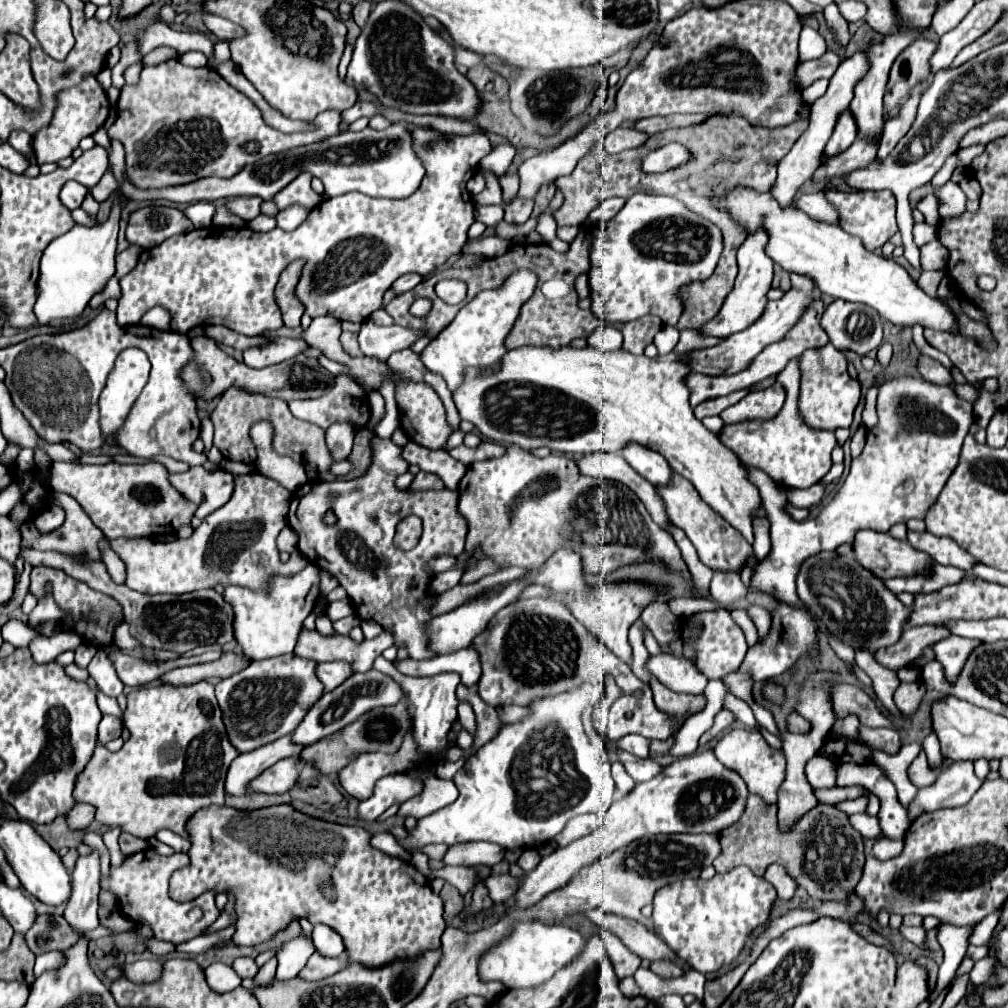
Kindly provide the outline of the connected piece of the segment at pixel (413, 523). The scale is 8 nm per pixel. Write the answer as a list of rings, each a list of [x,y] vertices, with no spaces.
[[[410,514],[398,522],[394,544],[402,550],[410,550],[418,544],[420,536],[422,536],[422,520],[418,516]]]

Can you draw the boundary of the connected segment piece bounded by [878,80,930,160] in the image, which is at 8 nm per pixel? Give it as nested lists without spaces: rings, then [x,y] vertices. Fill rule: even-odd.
[[[926,80],[924,84],[920,84],[920,88],[916,88],[914,96],[910,96],[910,100],[904,102],[904,108],[900,108],[900,112],[886,122],[886,126],[884,126],[884,136],[882,136],[880,148],[878,148],[878,158],[880,158],[880,160],[884,160],[884,158],[890,154],[890,150],[894,150],[896,144],[902,140],[902,136],[908,132],[912,120],[916,118],[916,104],[920,102],[920,94],[924,92],[924,88],[926,88],[928,84],[930,84],[928,80]]]

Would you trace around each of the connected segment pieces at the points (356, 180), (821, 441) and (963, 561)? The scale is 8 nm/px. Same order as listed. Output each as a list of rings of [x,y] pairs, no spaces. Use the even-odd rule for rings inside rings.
[[[392,122],[386,130],[364,128],[360,132],[340,132],[324,142],[292,148],[288,152],[270,154],[256,164],[242,168],[232,178],[200,178],[180,186],[140,190],[124,184],[122,192],[134,200],[170,200],[170,202],[200,202],[200,200],[220,200],[234,196],[260,196],[262,200],[272,200],[284,186],[288,186],[300,172],[312,172],[320,178],[326,188],[326,196],[340,196],[346,192],[362,192],[376,198],[408,198],[414,194],[426,176],[424,164],[414,150],[412,132],[400,122]]]
[[[798,388],[786,390],[784,408],[776,418],[724,426],[718,436],[740,456],[740,460],[744,460],[748,466],[764,470],[784,488],[808,488],[822,480],[832,466],[830,454],[838,444],[834,432],[816,430],[804,424],[798,410]]]
[[[908,530],[908,542],[912,548],[930,554],[938,564],[950,564],[950,566],[970,570],[972,564],[976,562],[950,538],[940,538],[930,532],[910,532]]]

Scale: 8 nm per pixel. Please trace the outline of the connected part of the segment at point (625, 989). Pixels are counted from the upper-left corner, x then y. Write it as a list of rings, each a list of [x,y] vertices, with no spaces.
[[[630,976],[630,978],[622,978],[620,980],[620,990],[622,990],[622,994],[624,996],[628,996],[628,998],[632,998],[632,996],[638,996],[640,994],[640,988],[636,986],[636,982],[634,982],[634,978]]]

